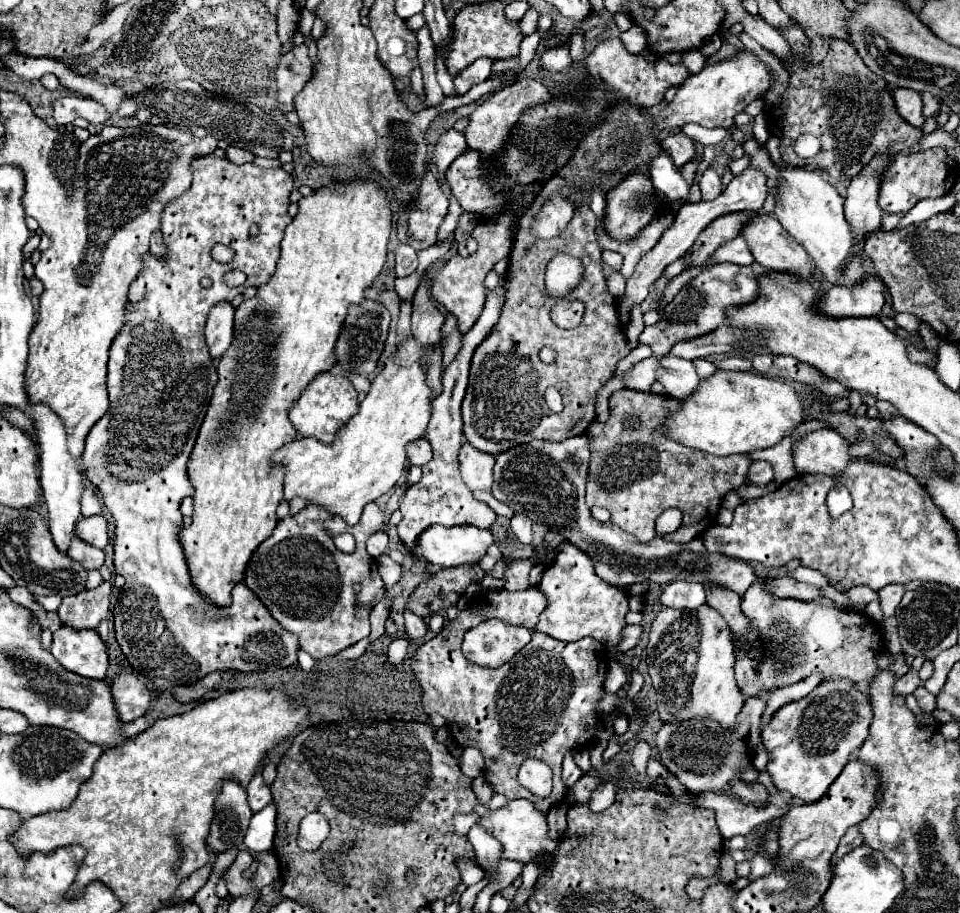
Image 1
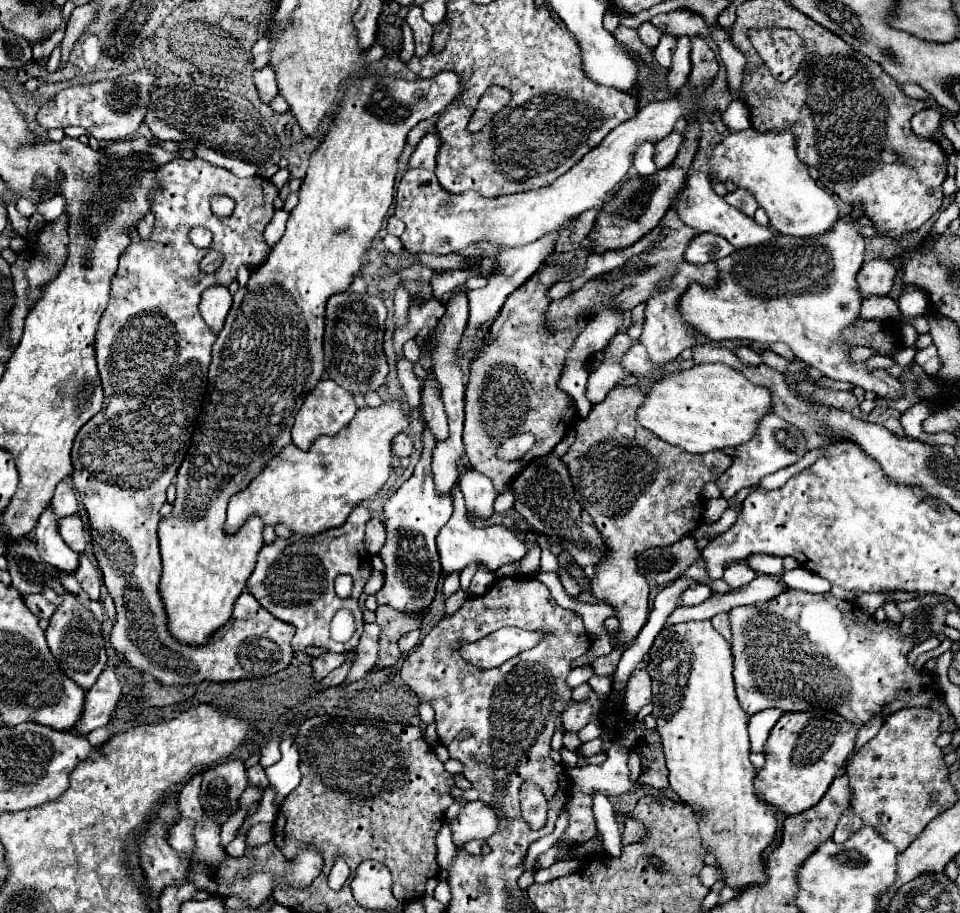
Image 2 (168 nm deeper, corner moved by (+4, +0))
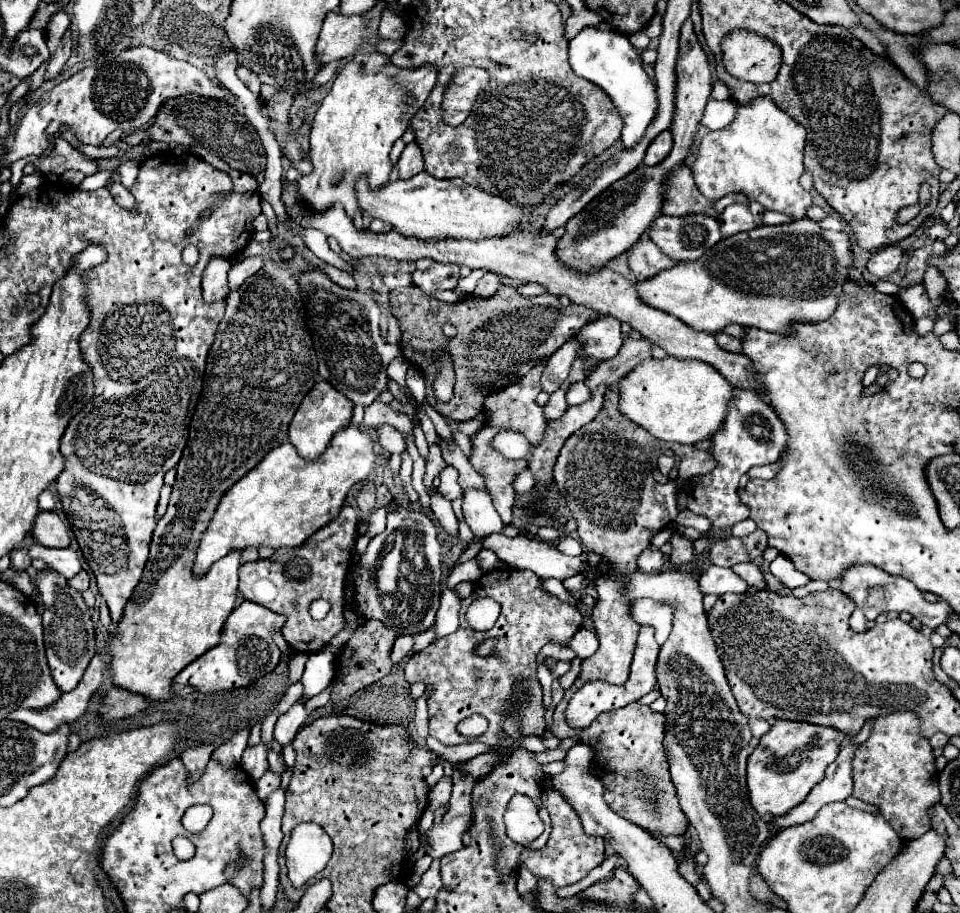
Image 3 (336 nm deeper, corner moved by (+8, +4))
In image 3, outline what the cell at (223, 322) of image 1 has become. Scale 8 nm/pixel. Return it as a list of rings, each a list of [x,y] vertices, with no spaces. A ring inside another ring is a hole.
[[[211,257],[203,271],[203,297],[205,301],[221,301],[227,297],[227,271],[231,263],[223,257]]]

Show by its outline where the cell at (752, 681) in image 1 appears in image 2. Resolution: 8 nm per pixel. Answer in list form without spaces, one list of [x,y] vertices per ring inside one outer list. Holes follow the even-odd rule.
[[[719,613],[719,615],[715,615],[711,619],[711,623],[725,637],[725,641],[731,643],[731,623],[729,623],[729,615],[727,613]]]

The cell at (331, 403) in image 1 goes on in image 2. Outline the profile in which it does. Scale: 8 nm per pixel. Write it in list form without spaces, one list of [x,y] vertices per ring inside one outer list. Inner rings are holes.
[[[321,379],[317,383],[317,387],[307,395],[303,407],[299,409],[297,417],[295,417],[295,425],[291,429],[291,435],[293,435],[293,443],[299,447],[299,449],[307,449],[313,439],[317,439],[319,435],[335,435],[339,433],[355,415],[357,407],[353,403],[353,395],[347,393],[341,385],[335,385],[335,381],[331,379]]]

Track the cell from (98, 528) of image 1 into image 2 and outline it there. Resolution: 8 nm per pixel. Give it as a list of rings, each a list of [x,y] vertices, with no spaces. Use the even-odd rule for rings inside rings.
[[[79,515],[59,519],[59,533],[63,535],[65,543],[73,551],[77,551],[77,553],[85,551],[87,541],[89,541],[89,533],[87,533],[87,523]]]

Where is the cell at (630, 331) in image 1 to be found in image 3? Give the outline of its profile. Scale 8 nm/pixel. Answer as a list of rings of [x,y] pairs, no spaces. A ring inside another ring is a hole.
[[[573,383],[571,387],[569,387],[569,391],[567,391],[567,403],[569,405],[579,405],[579,403],[585,403],[587,399],[589,399],[591,395],[589,395],[589,389],[585,387],[585,383]]]

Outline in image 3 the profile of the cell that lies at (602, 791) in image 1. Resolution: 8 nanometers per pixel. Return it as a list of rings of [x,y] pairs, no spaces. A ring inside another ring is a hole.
[[[555,789],[543,791],[543,805],[547,807],[551,821],[553,821],[553,831],[547,841],[547,845],[539,851],[525,851],[521,857],[521,867],[531,871],[537,879],[549,879],[557,887],[565,887],[571,883],[581,881],[593,867],[601,865],[605,859],[605,845],[597,845],[595,837],[587,837],[583,833],[581,821],[577,813],[569,807],[567,801],[563,801],[561,793]]]

